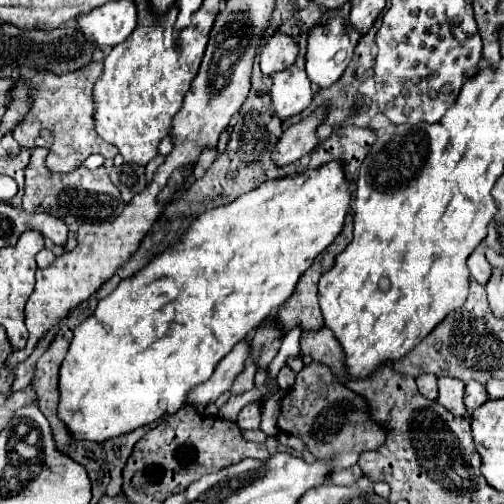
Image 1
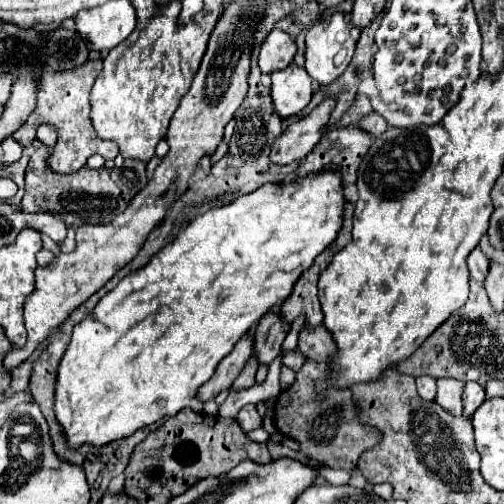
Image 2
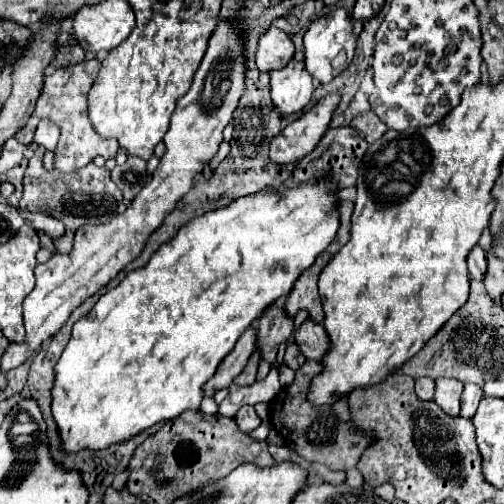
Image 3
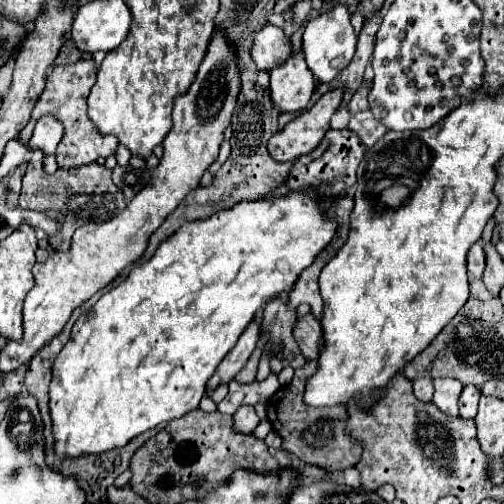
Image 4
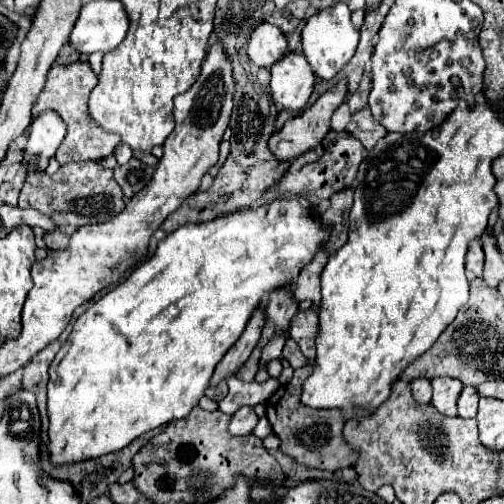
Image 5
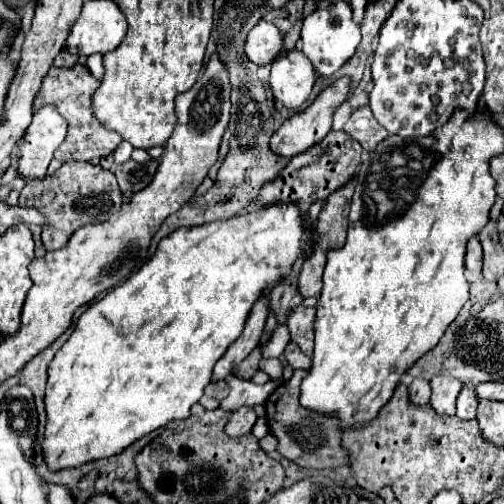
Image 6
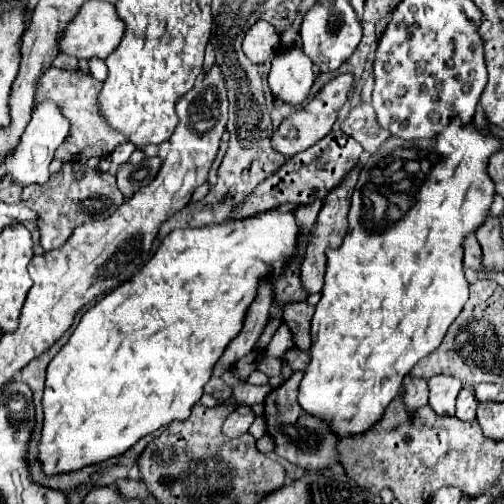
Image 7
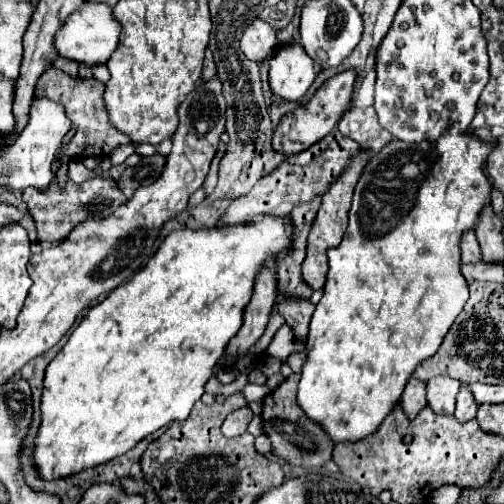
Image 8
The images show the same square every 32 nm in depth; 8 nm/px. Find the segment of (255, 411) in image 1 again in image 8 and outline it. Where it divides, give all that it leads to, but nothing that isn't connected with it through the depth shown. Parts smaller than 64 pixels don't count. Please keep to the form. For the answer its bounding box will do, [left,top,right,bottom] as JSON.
[222,406,252,438]

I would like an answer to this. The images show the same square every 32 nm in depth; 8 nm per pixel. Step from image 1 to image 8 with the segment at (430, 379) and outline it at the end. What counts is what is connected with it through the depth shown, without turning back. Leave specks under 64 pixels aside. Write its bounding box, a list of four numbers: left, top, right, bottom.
[400,378,426,420]

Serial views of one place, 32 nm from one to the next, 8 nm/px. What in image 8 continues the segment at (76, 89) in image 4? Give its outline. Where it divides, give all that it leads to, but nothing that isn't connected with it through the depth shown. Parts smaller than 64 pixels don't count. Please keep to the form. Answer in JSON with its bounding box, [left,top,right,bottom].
[36,68,130,160]

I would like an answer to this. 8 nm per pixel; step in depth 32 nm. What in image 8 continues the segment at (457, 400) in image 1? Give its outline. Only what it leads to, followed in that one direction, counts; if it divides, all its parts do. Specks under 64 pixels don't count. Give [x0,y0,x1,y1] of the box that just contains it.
[426,376,460,414]

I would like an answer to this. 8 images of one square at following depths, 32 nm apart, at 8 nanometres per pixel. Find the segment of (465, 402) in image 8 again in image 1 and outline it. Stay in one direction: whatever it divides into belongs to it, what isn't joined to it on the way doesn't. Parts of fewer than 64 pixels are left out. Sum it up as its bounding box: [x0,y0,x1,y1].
[464,382,488,416]

